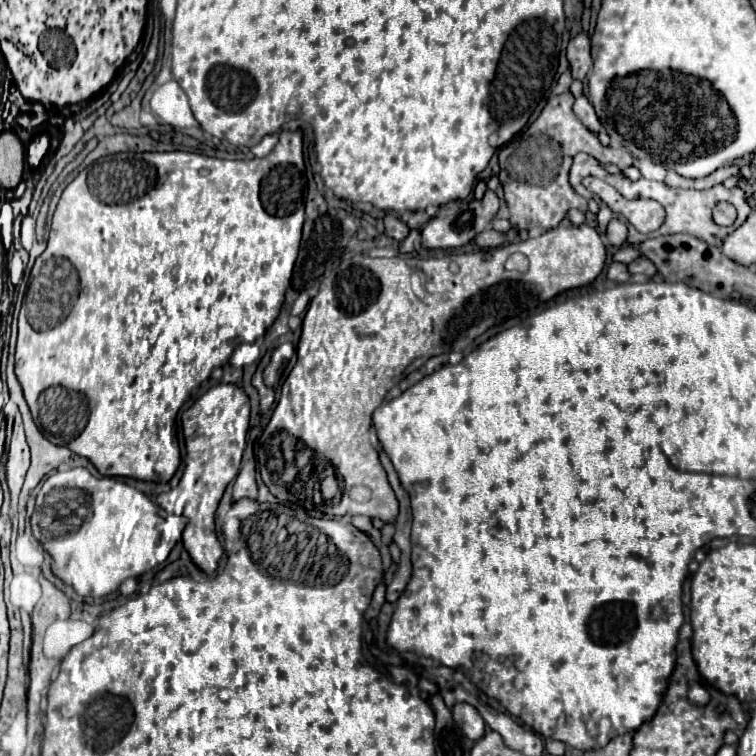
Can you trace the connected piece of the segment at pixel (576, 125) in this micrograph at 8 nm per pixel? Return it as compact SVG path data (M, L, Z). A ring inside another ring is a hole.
M565 92L559 96L553 96L547 106L541 110L539 118L513 142L509 142L499 152L499 166L501 174L499 180L505 190L505 202L509 208L509 220L517 228L533 228L539 226L543 230L555 228L571 208L577 208L581 212L587 212L587 200L579 196L571 184L569 184L569 168L575 154L585 152L597 160L617 164L621 170L633 164L631 154L625 148L615 146L605 148L597 140L595 134L591 134L573 114L573 94ZM557 144L561 152L561 164L557 166Z

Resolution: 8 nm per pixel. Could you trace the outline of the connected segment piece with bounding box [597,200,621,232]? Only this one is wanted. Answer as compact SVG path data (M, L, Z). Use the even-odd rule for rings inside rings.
M599 200L599 206L601 206L601 210L599 210L599 214L597 214L597 218L599 218L599 230L601 232L605 232L605 228L607 228L607 222L611 220L611 218L621 218L619 214L615 214L607 204L603 204L601 200Z

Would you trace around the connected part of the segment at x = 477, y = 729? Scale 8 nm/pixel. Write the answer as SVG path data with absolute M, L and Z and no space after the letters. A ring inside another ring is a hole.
M461 702L453 706L453 720L457 722L457 726L461 726L463 734L473 742L485 734L485 720L471 704Z

